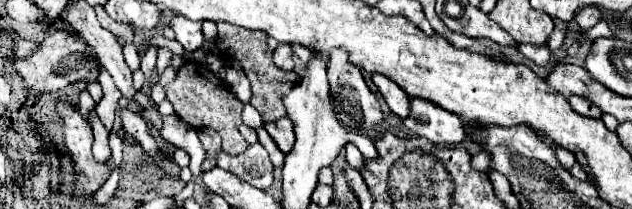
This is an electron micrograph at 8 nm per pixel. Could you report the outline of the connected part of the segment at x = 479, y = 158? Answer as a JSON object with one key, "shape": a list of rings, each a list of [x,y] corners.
{"shape":[[[485,151],[477,153],[477,155],[473,157],[473,167],[479,169],[479,171],[491,171],[491,169],[493,169],[493,167],[491,167],[491,155],[485,153]]]}

